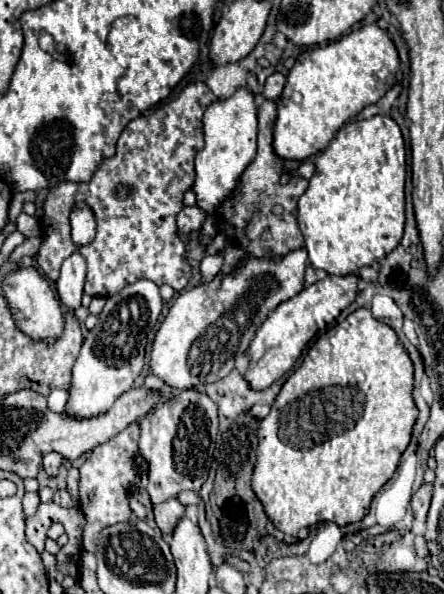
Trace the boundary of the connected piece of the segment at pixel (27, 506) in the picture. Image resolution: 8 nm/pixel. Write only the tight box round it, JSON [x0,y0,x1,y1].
[22,492,40,516]

